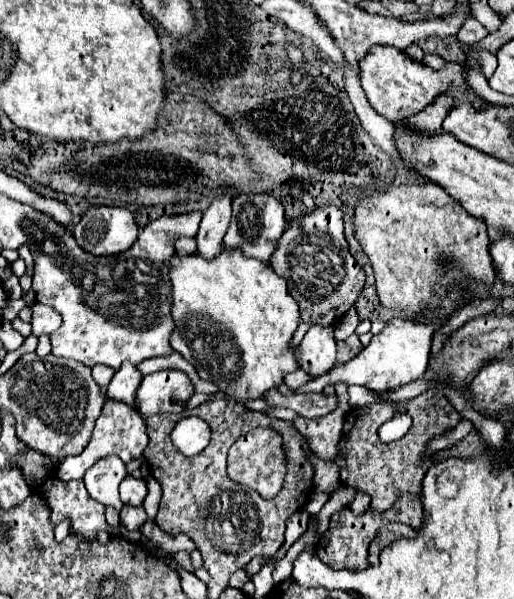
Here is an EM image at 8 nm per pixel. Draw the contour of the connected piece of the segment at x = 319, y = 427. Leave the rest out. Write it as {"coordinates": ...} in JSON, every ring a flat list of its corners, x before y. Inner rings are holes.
{"coordinates":[[338,382,334,388,339,397,339,404,331,414,311,418,311,420,307,420,307,418,293,420,297,430,303,436,307,436,309,448,317,454,317,458,321,458,325,462,335,462,335,458,339,454,339,440,341,440,345,416,351,410,349,396,347,396,348,385,344,382]]}

